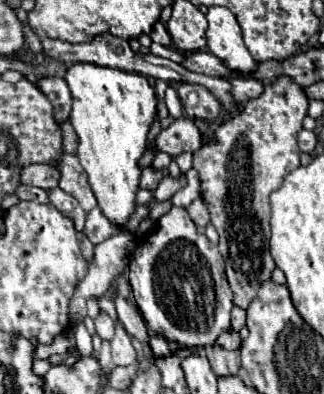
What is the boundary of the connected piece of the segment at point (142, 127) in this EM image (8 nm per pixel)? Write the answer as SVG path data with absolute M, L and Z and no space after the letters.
M72 64L64 76L72 92L72 112L70 122L78 134L78 158L88 174L88 184L98 200L102 214L116 226L124 226L136 210L136 192L140 190L142 168L138 166L142 154L146 152L146 134L156 118L156 94L148 78L142 74L130 74L114 68L104 68L96 64Z

